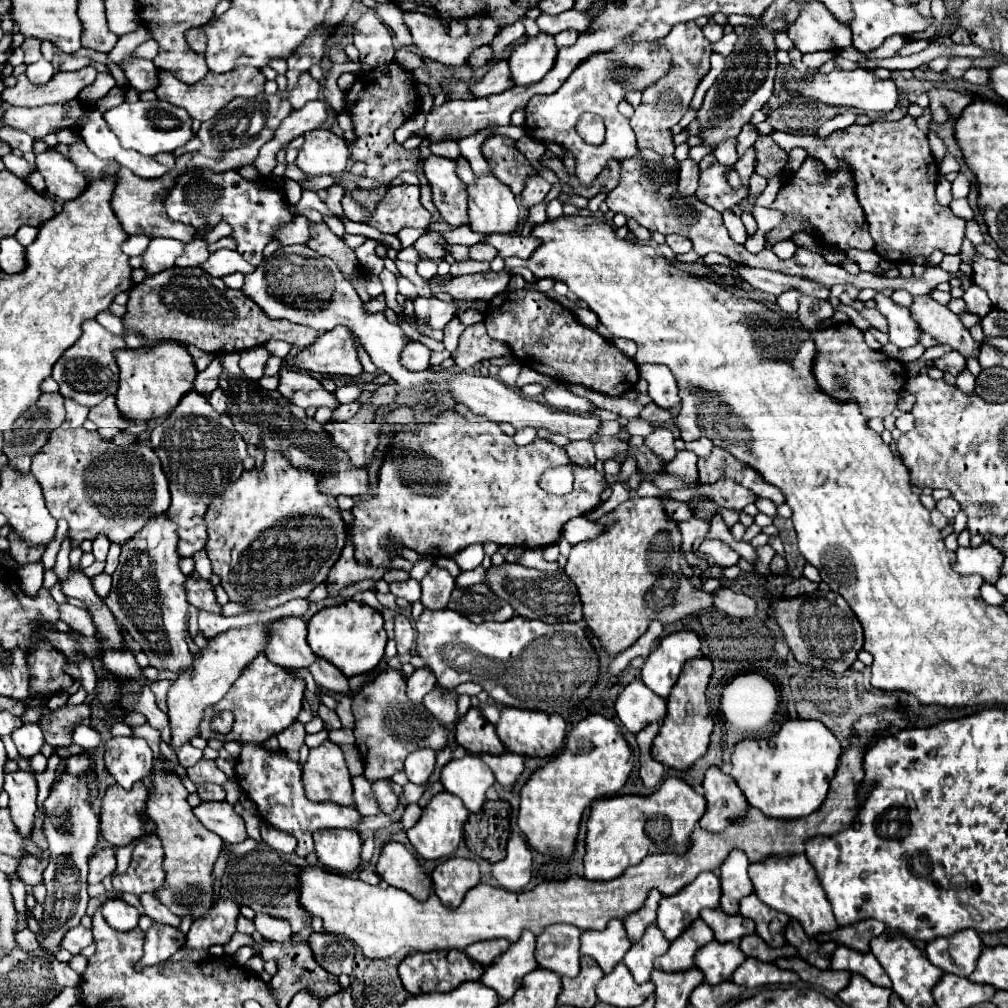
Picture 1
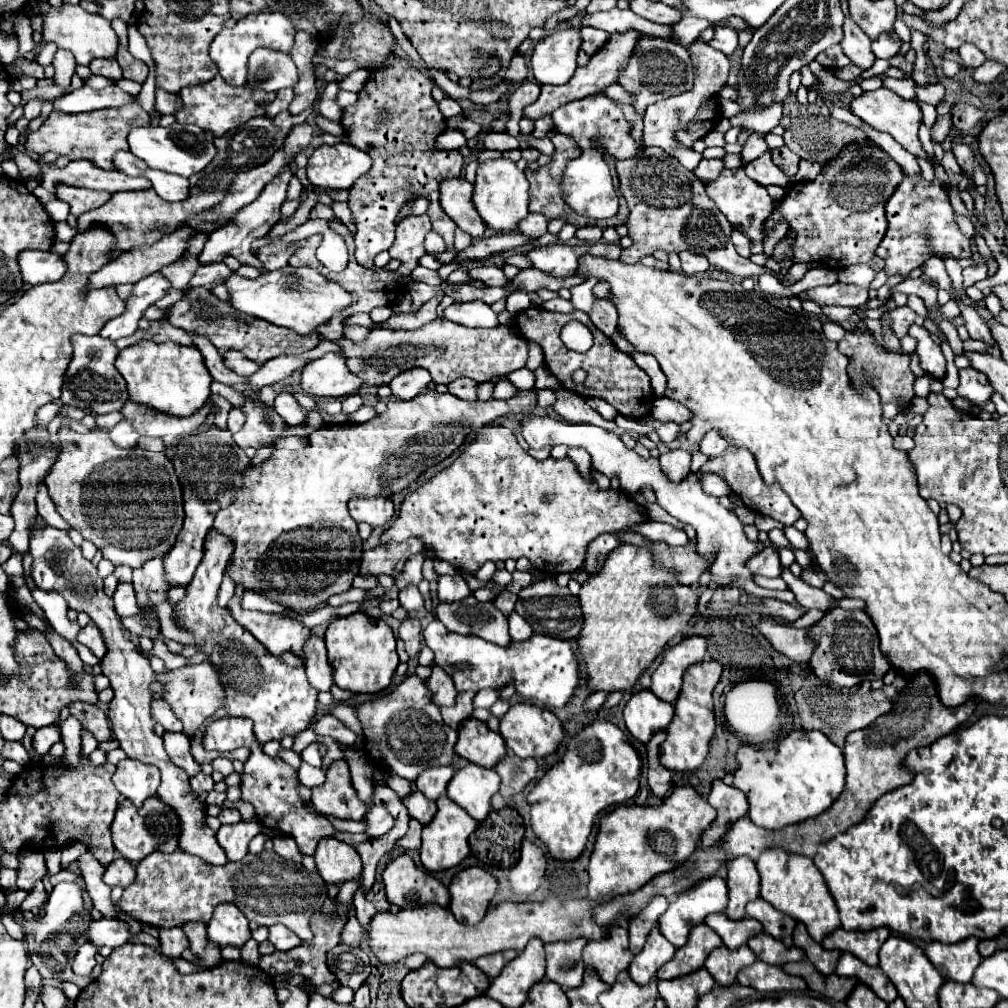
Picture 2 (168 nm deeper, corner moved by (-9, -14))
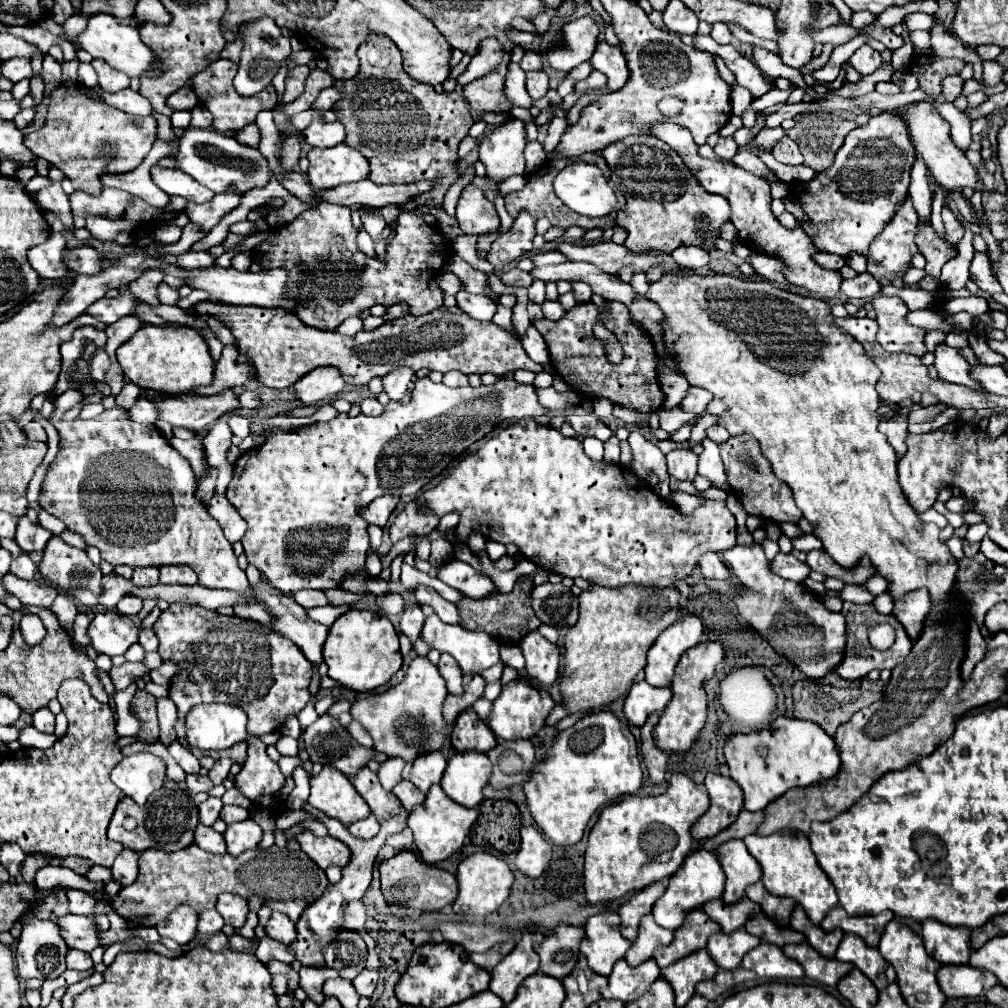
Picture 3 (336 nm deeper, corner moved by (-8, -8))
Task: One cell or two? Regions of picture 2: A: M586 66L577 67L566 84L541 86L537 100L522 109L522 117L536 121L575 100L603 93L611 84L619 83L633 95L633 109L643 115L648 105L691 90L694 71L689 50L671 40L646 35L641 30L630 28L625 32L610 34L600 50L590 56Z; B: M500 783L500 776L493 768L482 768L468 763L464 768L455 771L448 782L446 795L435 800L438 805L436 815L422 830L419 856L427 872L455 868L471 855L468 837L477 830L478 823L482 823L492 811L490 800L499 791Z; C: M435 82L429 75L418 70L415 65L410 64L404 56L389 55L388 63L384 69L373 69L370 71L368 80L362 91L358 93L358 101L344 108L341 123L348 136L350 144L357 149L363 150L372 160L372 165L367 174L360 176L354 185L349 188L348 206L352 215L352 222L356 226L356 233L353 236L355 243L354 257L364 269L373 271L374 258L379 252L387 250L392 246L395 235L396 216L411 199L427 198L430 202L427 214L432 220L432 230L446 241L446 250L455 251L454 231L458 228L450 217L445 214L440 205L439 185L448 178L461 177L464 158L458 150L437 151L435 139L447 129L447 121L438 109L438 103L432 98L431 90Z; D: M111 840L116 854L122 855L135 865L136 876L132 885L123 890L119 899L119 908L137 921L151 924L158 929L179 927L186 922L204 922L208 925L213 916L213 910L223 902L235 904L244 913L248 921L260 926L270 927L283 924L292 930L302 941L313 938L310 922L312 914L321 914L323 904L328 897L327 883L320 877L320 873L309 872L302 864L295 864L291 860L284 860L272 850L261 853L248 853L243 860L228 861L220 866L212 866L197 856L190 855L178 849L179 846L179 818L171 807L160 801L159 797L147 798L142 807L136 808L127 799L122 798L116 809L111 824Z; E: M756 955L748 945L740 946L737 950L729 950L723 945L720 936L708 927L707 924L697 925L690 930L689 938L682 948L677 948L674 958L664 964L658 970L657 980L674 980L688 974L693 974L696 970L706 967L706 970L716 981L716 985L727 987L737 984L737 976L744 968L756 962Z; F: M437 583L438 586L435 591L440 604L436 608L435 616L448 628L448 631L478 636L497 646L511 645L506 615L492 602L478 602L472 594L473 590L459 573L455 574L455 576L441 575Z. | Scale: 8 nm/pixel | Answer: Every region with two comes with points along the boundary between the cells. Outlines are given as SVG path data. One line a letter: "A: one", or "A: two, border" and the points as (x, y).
A: two, border (646, 35), (639, 40), (632, 50), (628, 62), (617, 77), (618, 82)
B: two, border (446, 794), (462, 808), (478, 822)
C: one
D: two, border (177, 849), (171, 852), (153, 851), (135, 865)
E: two, border (722, 945), (716, 947), (705, 958), (704, 966)
F: two, border (471, 593), (452, 603), (440, 603)

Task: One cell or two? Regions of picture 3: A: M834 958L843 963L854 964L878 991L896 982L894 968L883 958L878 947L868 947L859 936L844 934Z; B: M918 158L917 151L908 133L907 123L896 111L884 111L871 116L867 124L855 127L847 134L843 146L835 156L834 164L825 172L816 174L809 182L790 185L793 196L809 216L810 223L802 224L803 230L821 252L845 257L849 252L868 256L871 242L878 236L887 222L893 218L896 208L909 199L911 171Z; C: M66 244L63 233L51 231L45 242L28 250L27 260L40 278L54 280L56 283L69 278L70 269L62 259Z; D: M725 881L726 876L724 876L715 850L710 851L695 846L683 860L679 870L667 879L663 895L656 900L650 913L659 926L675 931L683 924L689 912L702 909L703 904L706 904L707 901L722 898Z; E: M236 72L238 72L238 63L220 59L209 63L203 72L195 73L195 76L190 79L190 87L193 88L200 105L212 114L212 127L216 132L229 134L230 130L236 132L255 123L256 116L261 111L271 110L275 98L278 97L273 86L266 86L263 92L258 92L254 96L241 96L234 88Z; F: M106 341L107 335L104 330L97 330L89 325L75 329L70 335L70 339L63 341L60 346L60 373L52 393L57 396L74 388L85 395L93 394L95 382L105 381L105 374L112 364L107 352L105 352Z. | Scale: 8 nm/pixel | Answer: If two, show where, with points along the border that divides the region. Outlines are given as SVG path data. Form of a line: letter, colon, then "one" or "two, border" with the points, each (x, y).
A: one
B: one
C: one
D: one
E: one
F: one

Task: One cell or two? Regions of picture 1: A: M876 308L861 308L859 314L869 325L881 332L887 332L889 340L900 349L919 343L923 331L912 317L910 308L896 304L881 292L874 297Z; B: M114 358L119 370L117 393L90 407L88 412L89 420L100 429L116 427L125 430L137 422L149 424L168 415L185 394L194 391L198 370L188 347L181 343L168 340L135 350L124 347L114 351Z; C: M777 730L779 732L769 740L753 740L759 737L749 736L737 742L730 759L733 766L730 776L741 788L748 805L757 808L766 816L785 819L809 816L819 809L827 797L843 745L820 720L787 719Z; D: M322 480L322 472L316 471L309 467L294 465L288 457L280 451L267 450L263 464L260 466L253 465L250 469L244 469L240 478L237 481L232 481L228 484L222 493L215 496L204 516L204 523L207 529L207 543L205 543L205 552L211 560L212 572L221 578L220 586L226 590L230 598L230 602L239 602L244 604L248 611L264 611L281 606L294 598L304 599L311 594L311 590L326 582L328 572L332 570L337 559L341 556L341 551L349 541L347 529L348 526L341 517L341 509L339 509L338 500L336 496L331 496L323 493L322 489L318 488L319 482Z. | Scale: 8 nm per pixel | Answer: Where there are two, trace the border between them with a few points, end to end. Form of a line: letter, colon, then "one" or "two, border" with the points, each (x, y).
A: two, border (876, 308), (887, 321), (888, 332)
B: two, border (116, 395), (115, 403), (118, 410), (124, 416), (136, 422)
C: one
D: one

